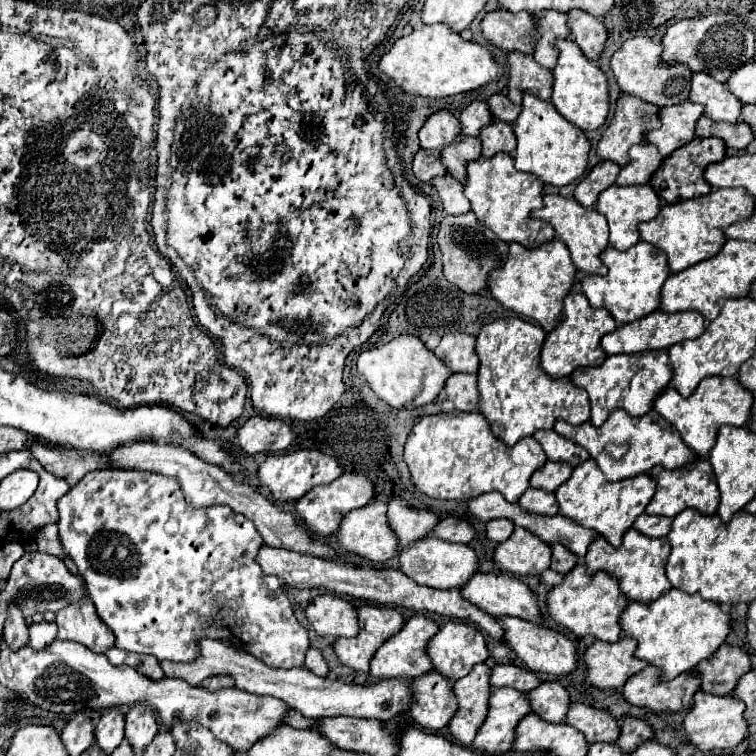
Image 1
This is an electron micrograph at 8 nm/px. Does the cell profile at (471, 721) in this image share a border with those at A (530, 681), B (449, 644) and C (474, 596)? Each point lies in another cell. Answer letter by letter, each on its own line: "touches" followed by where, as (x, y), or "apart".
A: touches (489, 679)
B: touches (469, 672)
C: apart

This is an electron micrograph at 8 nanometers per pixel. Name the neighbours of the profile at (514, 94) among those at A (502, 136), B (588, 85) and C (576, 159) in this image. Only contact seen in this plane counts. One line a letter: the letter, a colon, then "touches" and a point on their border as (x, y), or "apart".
A: apart
B: touches (552, 85)
C: touches (533, 95)

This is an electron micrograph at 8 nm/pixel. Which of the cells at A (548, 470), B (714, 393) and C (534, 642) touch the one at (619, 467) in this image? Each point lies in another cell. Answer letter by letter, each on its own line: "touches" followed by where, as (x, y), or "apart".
A: apart
B: touches (676, 430)
C: apart

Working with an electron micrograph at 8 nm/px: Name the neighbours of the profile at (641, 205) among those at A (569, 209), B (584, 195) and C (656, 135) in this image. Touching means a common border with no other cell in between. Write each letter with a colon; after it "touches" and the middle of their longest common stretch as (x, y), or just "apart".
A: touches (606, 222)
B: touches (600, 193)
C: apart

